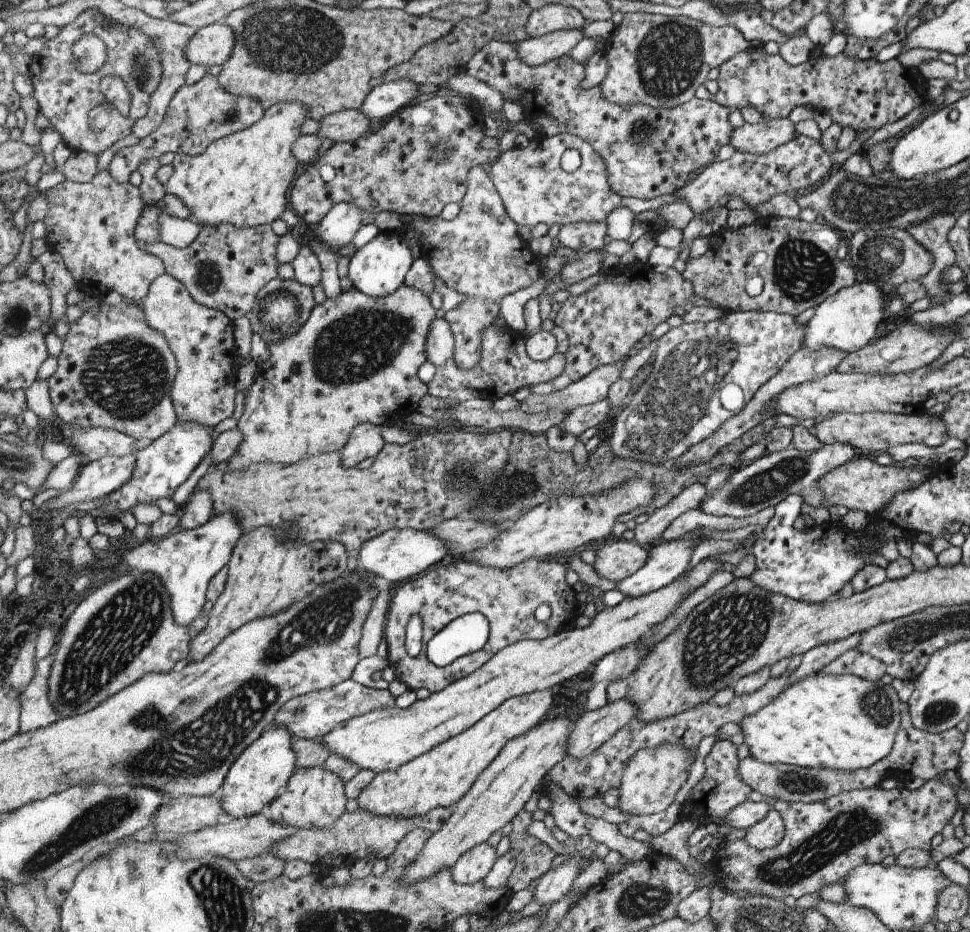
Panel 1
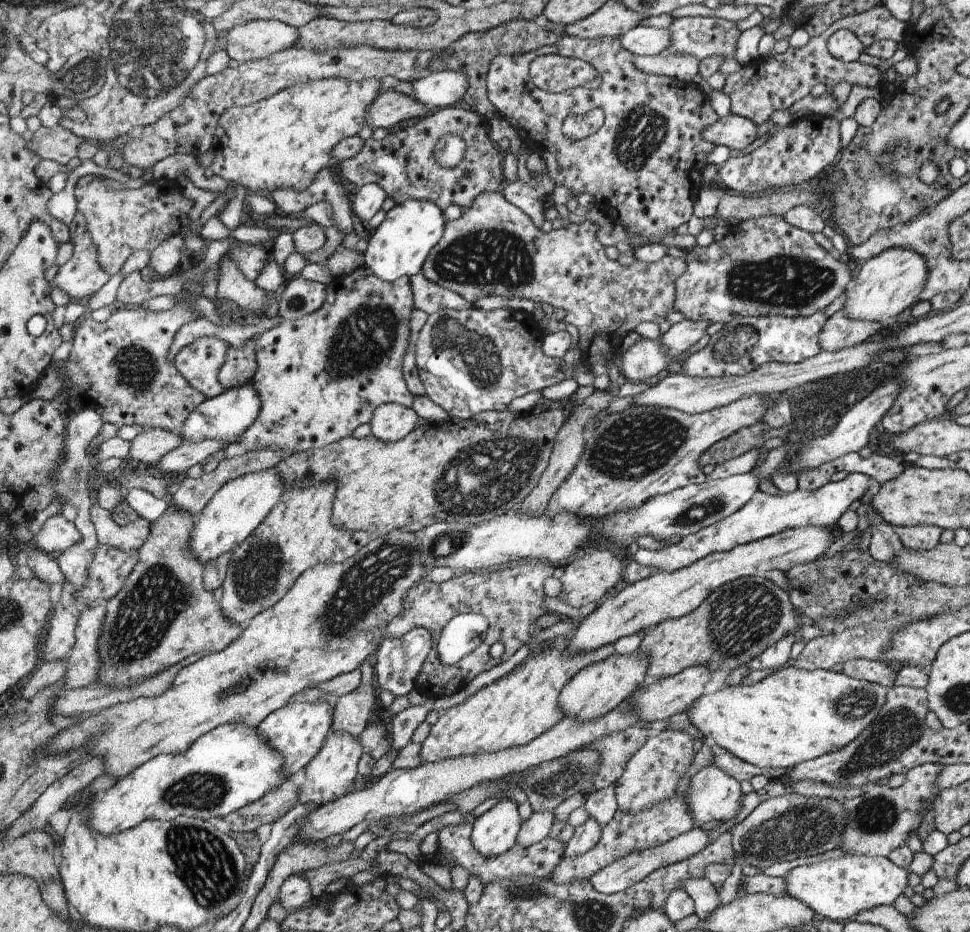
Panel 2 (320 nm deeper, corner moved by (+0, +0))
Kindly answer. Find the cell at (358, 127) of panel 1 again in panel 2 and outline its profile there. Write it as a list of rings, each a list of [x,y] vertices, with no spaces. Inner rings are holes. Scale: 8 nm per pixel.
[[[385,91],[379,95],[368,112],[368,124],[374,129],[393,128],[399,122],[425,116],[425,106],[413,96],[397,91]]]

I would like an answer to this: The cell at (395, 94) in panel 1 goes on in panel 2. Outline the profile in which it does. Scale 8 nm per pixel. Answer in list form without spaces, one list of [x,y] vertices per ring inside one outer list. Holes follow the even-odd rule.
[[[433,71],[422,79],[411,83],[415,100],[421,101],[429,108],[442,109],[454,106],[465,94],[468,80],[459,71]]]

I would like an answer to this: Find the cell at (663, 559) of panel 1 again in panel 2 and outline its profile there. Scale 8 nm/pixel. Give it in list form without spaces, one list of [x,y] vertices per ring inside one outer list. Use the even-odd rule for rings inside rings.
[[[847,473],[839,481],[829,481],[814,491],[797,488],[790,493],[767,494],[757,490],[739,510],[719,522],[684,536],[680,542],[667,545],[660,550],[637,549],[629,558],[637,564],[656,568],[657,571],[673,572],[693,564],[708,554],[725,552],[731,550],[735,545],[759,540],[781,532],[783,529],[809,525],[814,527],[835,526],[837,519],[846,512],[849,504],[859,500],[869,490],[870,484],[871,480],[866,474]]]

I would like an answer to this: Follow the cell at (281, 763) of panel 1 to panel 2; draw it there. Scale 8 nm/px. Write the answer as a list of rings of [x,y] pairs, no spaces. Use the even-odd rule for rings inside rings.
[[[328,700],[287,703],[285,707],[272,712],[258,726],[260,733],[285,757],[286,775],[293,776],[306,766],[322,750],[334,726],[334,708]]]

